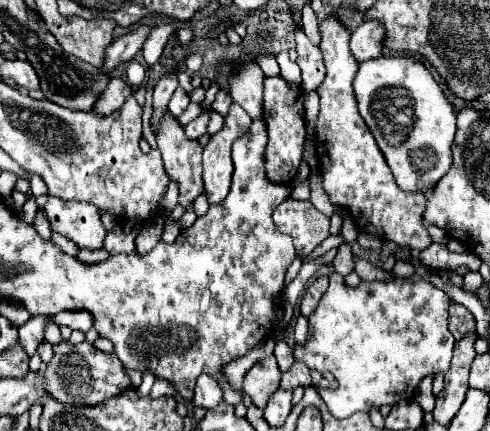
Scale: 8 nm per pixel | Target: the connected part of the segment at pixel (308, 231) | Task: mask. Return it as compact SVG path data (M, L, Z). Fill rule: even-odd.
M283 200L275 212L273 222L279 232L293 238L297 256L309 256L329 234L329 218L313 208L311 200Z

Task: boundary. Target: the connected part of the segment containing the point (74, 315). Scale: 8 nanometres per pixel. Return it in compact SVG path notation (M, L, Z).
M59 312L55 322L59 326L69 326L71 330L81 330L89 332L93 328L93 316L89 312Z

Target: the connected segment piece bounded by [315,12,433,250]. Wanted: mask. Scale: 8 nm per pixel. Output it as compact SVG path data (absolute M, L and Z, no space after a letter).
M329 14L319 22L321 52L327 68L327 76L317 88L321 98L321 110L317 116L317 144L323 144L319 152L319 172L323 174L323 188L333 204L347 208L353 216L359 232L379 236L381 240L395 242L399 246L411 246L415 250L427 248L433 240L421 224L427 198L421 192L403 192L391 176L373 134L363 122L353 92L353 78L359 70L359 62L349 50L351 32L337 18Z

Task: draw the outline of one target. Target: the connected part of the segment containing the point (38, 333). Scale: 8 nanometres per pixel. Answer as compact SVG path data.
M33 316L27 324L19 328L19 342L29 356L33 356L37 346L41 344L47 324L53 324L53 316Z

